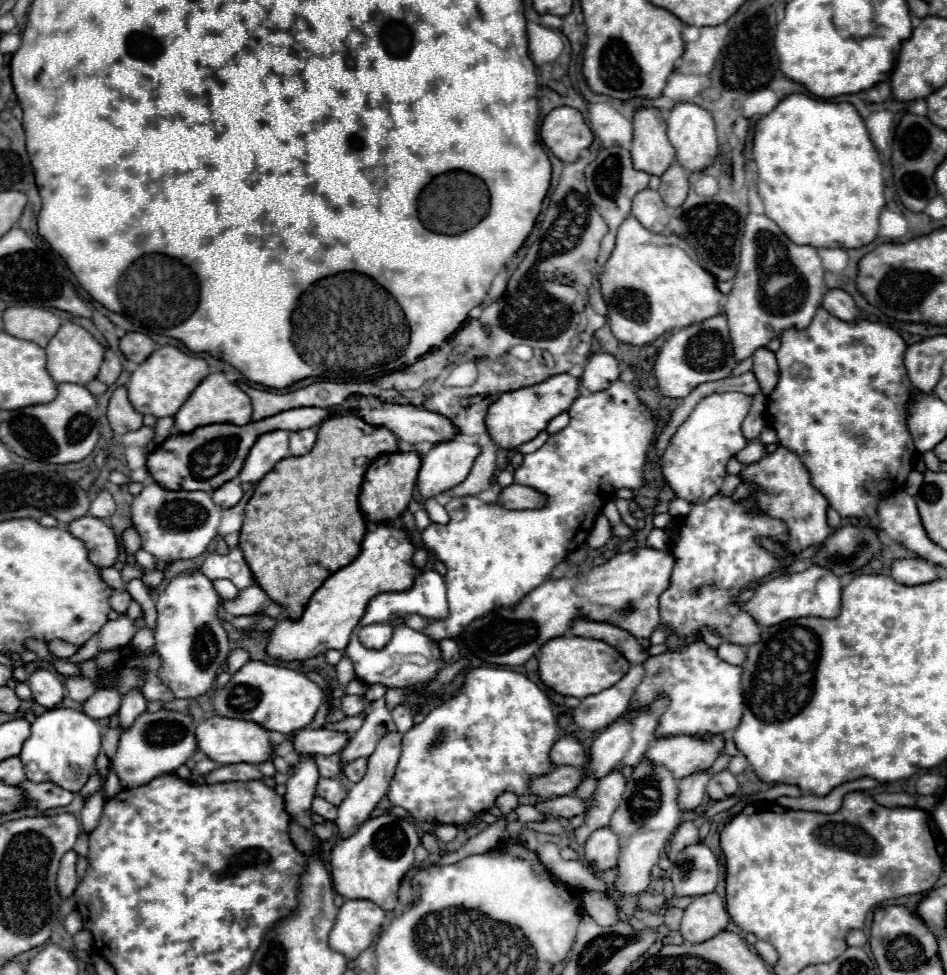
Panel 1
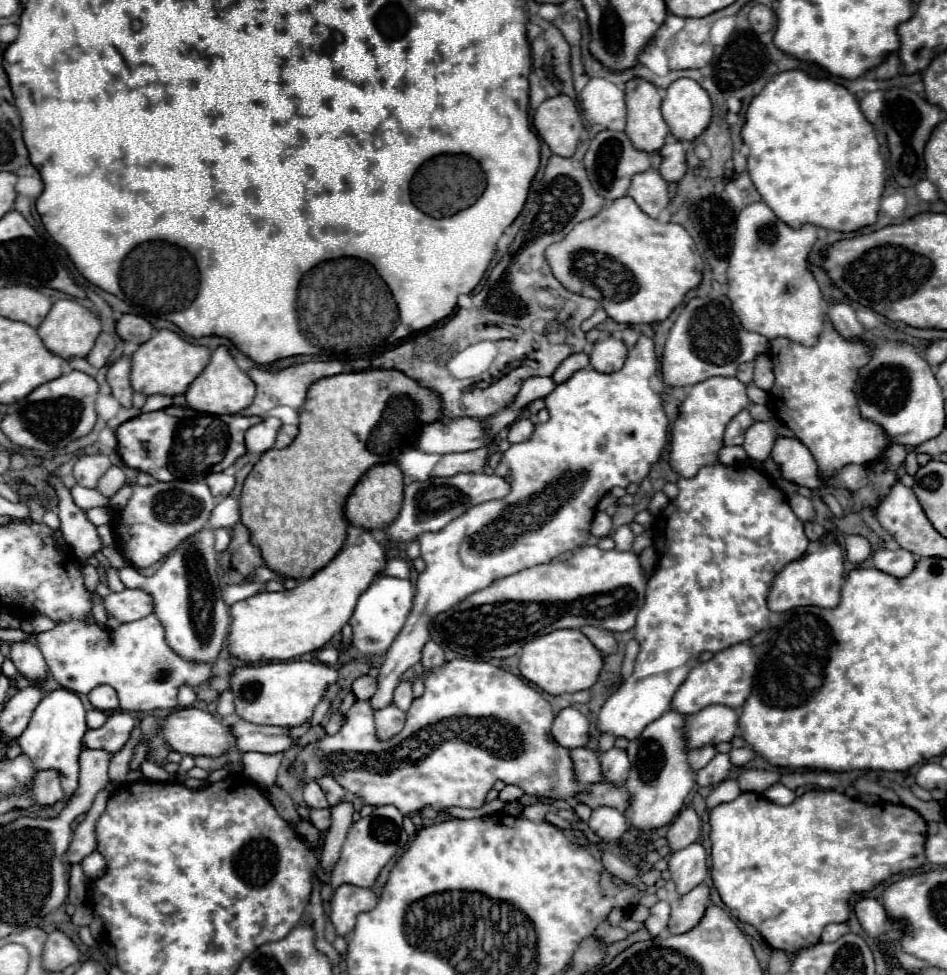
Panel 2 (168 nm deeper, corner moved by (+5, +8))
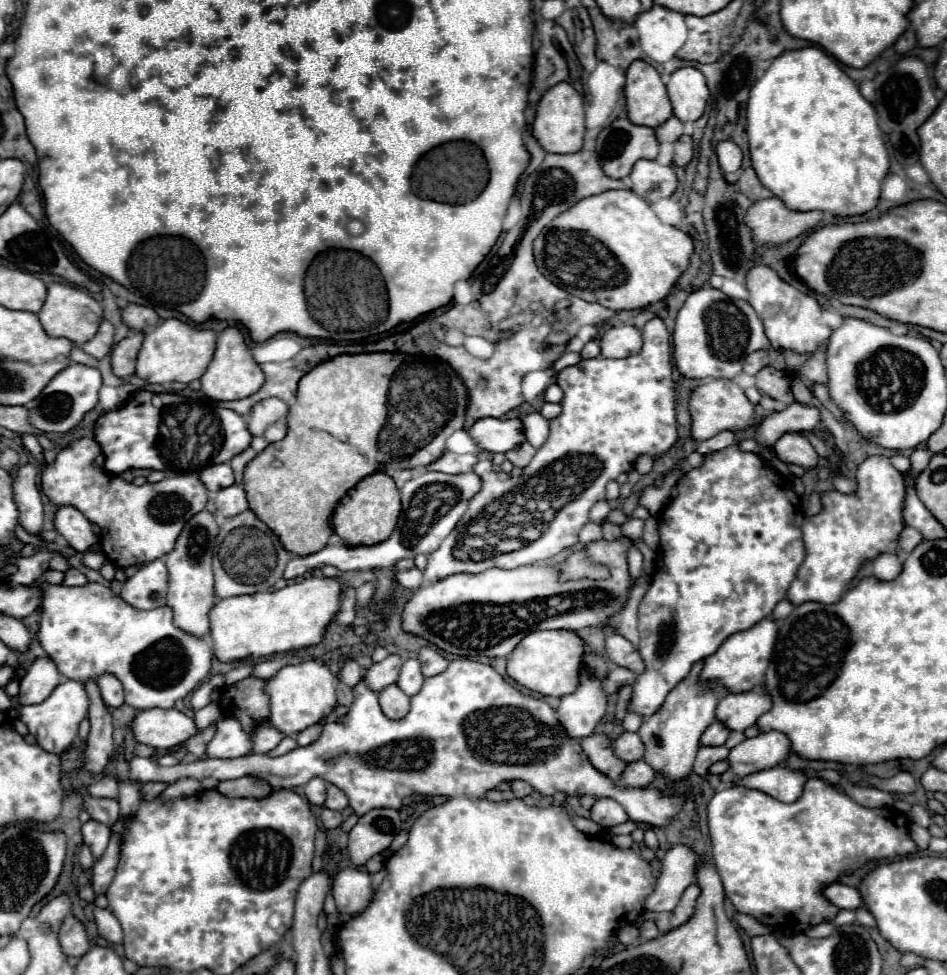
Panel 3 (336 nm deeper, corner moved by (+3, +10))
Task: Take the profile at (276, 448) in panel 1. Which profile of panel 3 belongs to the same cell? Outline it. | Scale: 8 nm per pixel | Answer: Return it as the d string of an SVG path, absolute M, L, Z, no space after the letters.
M269 397L265 401L259 401L253 409L251 409L251 415L247 419L247 425L249 425L249 433L253 437L261 437L265 433L265 429L269 425L273 425L275 421L287 417L289 413L289 405L281 399L275 399L275 397Z

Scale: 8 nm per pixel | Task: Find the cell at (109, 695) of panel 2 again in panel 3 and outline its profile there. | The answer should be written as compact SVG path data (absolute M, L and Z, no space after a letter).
M101 675L97 679L97 685L101 689L101 697L107 707L121 707L123 705L123 685L117 677Z

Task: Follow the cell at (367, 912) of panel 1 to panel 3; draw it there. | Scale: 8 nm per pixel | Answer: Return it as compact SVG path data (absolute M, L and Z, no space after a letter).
M347 867L333 877L333 897L337 911L345 915L363 913L373 901L371 875L365 869Z

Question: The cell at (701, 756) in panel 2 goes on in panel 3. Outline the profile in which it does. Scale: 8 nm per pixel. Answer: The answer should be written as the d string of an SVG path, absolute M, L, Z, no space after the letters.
M713 721L713 725L709 725L709 729L705 729L705 733L701 735L701 747L717 747L723 745L725 739L729 735L729 729L725 729L723 723Z

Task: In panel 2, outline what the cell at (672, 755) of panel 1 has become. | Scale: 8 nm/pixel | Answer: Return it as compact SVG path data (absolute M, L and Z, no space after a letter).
M709 705L699 713L689 717L687 739L689 747L717 745L723 741L731 741L739 731L739 713L727 705Z

